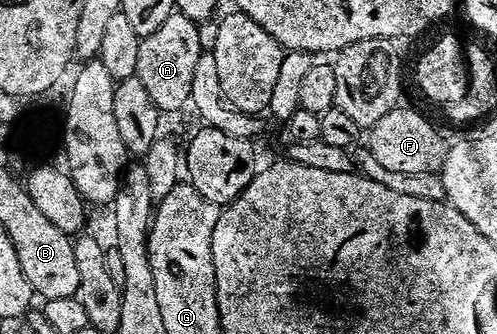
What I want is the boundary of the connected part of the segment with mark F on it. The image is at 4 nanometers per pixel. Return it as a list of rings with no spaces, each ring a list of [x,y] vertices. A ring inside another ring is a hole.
[[[399,105],[391,109],[391,113],[379,117],[379,121],[368,128],[369,151],[373,154],[374,161],[393,175],[429,175],[432,171],[433,174],[440,172],[447,142],[433,128],[431,120],[424,119],[415,108],[405,106]]]

